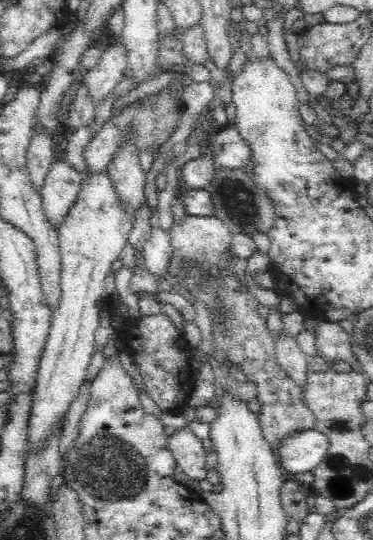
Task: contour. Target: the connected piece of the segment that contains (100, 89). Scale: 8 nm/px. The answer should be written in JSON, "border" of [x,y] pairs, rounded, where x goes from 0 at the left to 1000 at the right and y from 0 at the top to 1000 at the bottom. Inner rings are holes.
{"border":[[[322,83],[282,87],[271,113],[249,128],[223,133],[212,156],[228,159],[239,181],[249,181],[249,196],[290,181],[308,159],[327,148],[340,120],[335,89]]]}

